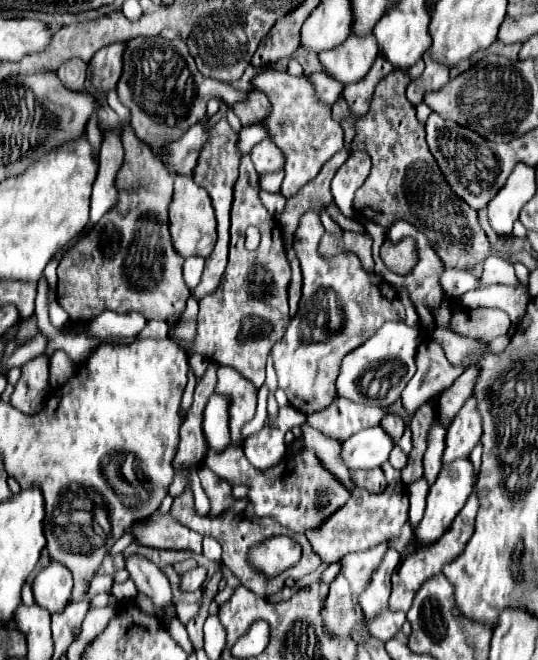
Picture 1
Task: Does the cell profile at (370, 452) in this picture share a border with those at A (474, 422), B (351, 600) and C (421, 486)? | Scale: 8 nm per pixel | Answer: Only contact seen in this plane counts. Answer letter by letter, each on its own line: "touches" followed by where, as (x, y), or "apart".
A: apart
B: apart
C: apart

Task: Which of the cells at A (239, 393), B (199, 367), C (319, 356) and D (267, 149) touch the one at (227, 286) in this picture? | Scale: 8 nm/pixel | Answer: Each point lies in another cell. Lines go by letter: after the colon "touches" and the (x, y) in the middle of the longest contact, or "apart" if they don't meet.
A: touches (241, 373)
B: touches (200, 354)
C: touches (280, 339)
D: touches (253, 166)

